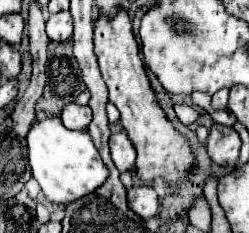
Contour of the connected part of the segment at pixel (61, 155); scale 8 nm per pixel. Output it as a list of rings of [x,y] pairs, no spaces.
[[[48,117],[32,123],[26,141],[32,177],[38,181],[48,201],[70,203],[72,199],[80,199],[82,195],[92,193],[102,185],[102,181],[106,181],[108,169],[102,163],[88,131],[70,131],[62,125],[60,117]]]

